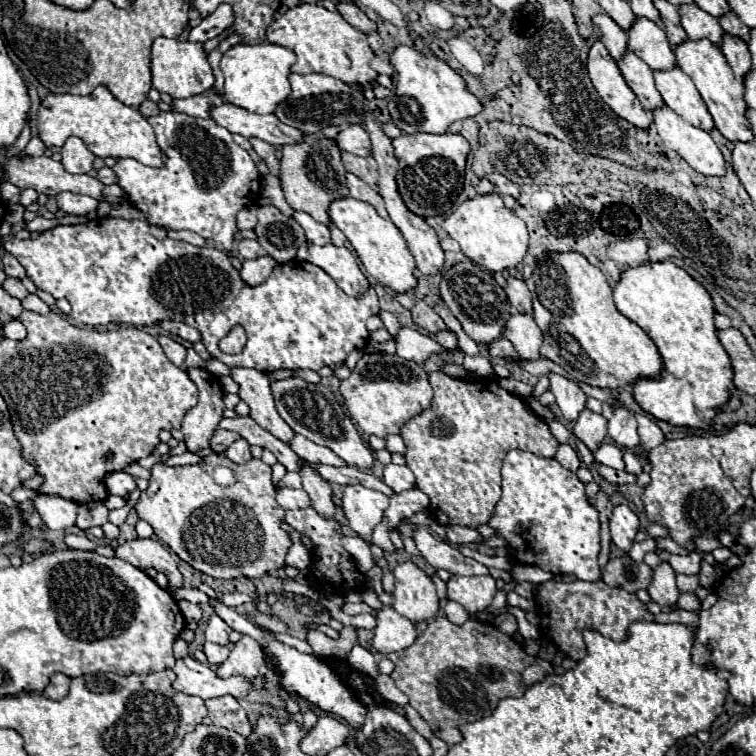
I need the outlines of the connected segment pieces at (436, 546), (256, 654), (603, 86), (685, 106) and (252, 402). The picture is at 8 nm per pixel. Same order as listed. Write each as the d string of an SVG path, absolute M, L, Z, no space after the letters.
M418 526L414 530L414 542L420 554L438 570L444 568L450 574L462 574L462 576L474 576L474 574L488 574L488 568L478 564L472 558L466 558L460 554L458 548L446 544L444 540L432 536L426 528Z
M242 636L234 644L234 650L230 652L228 660L220 664L216 674L220 674L220 678L242 674L246 680L254 680L264 670L264 664L266 664L264 648L254 638Z
M596 40L588 52L588 72L594 88L602 96L602 100L624 120L634 124L636 128L648 128L652 118L638 102L636 94L630 90L626 80L622 78L616 60L604 48L600 40Z
M678 66L670 70L654 70L654 80L668 108L672 108L676 114L680 114L686 122L690 122L696 128L702 128L706 132L714 128L712 116L706 110L706 104L698 94L694 82Z
M230 368L230 376L234 382L238 382L240 392L238 396L242 402L250 406L250 416L272 436L282 440L284 444L292 442L292 428L280 418L274 406L274 398L270 392L270 380L264 372L250 370L250 368Z

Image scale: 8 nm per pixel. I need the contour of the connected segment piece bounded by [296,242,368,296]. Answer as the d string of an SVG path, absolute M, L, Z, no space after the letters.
M304 242L298 248L296 258L320 266L348 296L360 296L368 288L368 280L360 272L358 262L348 248L338 248L334 244L316 246L312 242Z

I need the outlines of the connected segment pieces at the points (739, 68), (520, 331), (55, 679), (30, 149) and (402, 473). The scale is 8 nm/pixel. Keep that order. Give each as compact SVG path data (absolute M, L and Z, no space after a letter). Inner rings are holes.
M724 34L722 44L720 44L720 50L724 52L730 68L734 70L734 76L736 76L738 80L742 80L744 74L752 68L752 60L750 60L746 42L744 42L742 38L732 36L732 34Z
M512 314L506 322L504 338L508 338L516 352L524 360L538 360L540 358L540 346L542 346L542 334L536 326L532 314Z
M58 672L58 674L52 674L50 684L46 686L46 690L42 694L50 700L62 700L68 694L68 688L70 688L70 678L66 674Z
M32 138L32 140L28 142L28 146L26 146L22 152L24 152L24 154L28 154L28 156L42 156L42 154L44 154L44 150L46 150L44 142L42 142L40 138Z
M388 464L384 466L384 476L382 480L394 490L394 492L404 492L404 490L412 490L416 486L416 476L412 474L412 470L402 464Z

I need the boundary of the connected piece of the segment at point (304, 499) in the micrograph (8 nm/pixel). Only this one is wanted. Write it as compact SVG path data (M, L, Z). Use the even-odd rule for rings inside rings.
M278 488L276 490L276 502L284 508L306 508L310 504L310 498L306 494L306 490L294 490L294 488Z

